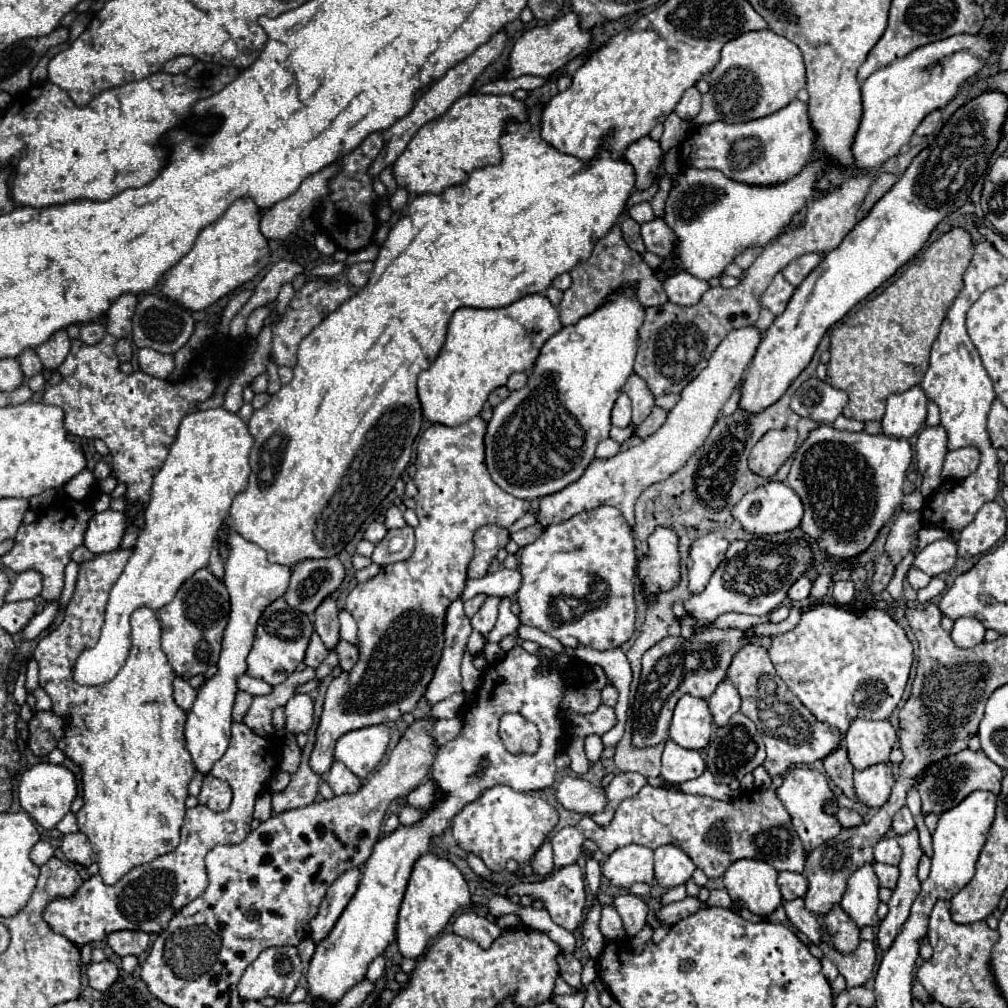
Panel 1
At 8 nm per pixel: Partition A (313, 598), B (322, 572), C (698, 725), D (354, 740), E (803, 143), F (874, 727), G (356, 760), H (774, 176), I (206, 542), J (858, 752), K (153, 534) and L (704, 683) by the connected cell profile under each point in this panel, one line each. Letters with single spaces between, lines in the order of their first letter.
A B
C
D G
E H
F J
I K
L

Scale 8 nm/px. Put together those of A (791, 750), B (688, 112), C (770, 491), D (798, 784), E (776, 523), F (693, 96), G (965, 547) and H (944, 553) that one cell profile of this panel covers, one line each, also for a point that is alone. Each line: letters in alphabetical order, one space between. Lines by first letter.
A
B F
C E
D
G
H

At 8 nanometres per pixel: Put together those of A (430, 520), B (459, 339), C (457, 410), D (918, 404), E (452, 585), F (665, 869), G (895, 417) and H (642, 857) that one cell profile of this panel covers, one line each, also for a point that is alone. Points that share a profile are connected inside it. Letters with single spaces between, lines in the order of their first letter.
A E
B C
D G
F
H

